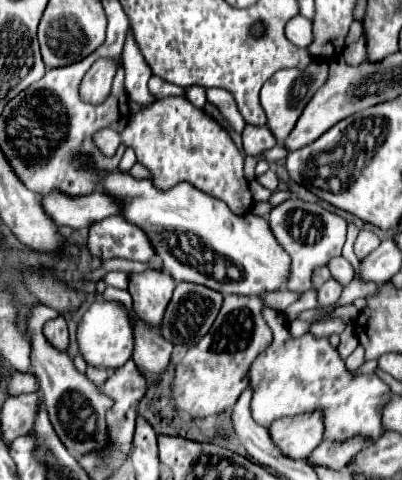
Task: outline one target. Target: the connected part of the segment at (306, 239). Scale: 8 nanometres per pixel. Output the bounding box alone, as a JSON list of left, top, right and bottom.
[268,199,346,291]

